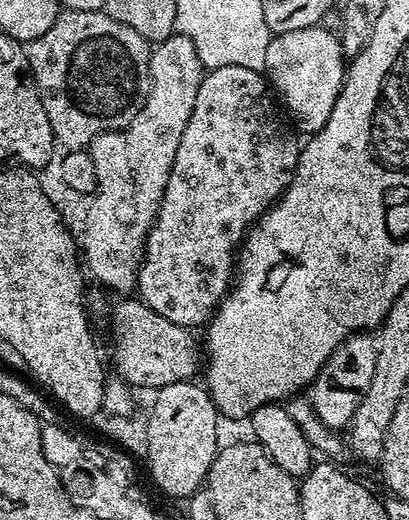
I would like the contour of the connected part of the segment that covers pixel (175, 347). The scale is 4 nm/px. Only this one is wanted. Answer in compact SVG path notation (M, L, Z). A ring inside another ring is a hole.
M124 297L112 311L112 359L116 362L116 371L121 380L133 389L152 387L159 389L175 383L187 383L195 380L196 370L202 367L202 347L196 344L196 339L189 328L174 325L174 321L166 321L162 313L154 313L139 298Z

